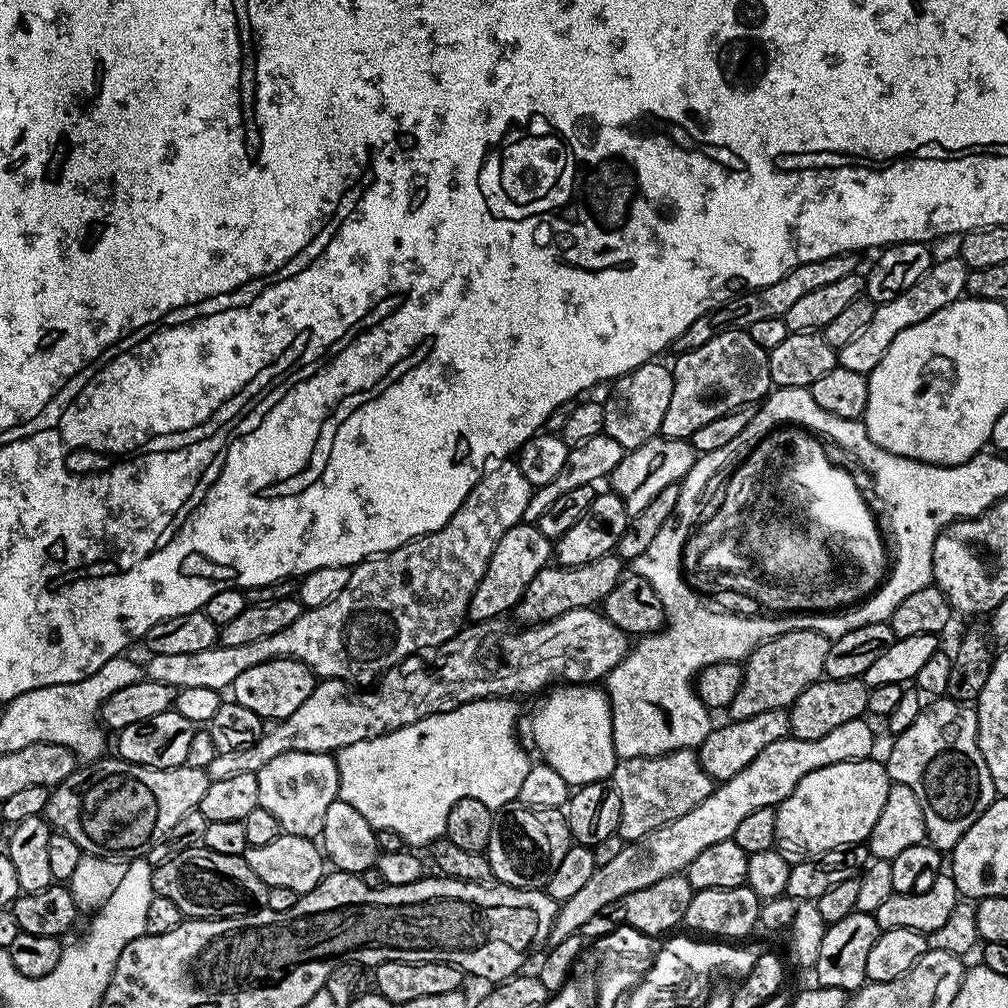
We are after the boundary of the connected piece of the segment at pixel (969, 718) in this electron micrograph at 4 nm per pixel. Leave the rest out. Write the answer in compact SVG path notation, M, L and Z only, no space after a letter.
M947 698L933 699L893 740L886 759L889 781L910 786L922 802L927 843L951 850L998 798L986 758L982 758L975 707Z

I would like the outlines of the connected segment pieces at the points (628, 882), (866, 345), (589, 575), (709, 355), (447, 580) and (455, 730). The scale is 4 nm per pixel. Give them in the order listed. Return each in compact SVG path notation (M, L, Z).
M861 718L846 722L830 730L830 734L813 740L785 738L770 742L770 746L766 746L766 750L762 750L762 754L758 754L758 758L754 758L746 770L713 787L712 793L701 804L694 806L690 814L682 814L682 818L646 834L641 840L625 843L622 854L606 862L606 866L597 867L594 874L590 874L590 882L586 882L578 894L557 907L551 943L557 944L562 942L562 938L577 935L586 922L590 922L590 918L607 913L611 904L619 905L624 897L634 894L634 890L646 890L646 886L654 886L654 882L662 882L662 878L683 873L690 862L694 862L694 858L706 850L706 846L730 840L734 830L738 830L738 822L742 822L746 814L779 806L806 774L822 770L822 766L834 766L834 762L869 759L873 755L876 736L866 721Z
M952 254L945 260L937 259L932 268L926 270L926 274L922 274L914 286L910 286L910 290L902 290L902 294L898 294L898 298L890 298L890 302L877 304L873 320L851 342L846 342L846 346L838 350L839 367L865 374L872 372L874 366L882 362L882 354L890 350L890 342L894 342L902 330L918 326L918 322L926 322L930 314L938 314L938 310L950 306L967 293L966 278L969 271L968 264L959 255Z
M615 554L594 558L594 562L586 562L577 568L543 568L538 574L534 574L534 582L526 586L526 594L522 594L522 598L516 603L514 616L520 619L521 625L527 626L541 624L543 620L553 620L558 618L558 614L566 614L570 610L599 605L606 598L606 594L614 590L625 572L625 561Z
M747 330L717 332L706 346L679 353L675 358L676 364L671 365L674 394L660 427L660 435L670 440L688 440L694 430L702 430L706 422L714 422L714 418L722 418L763 401L773 387L768 352L750 338Z
M497 463L495 466L489 467L487 471L485 471L477 484L470 490L470 494L464 499L459 510L446 522L444 528L440 528L437 532L431 532L425 536L419 536L417 540L406 542L402 546L398 546L392 552L374 556L370 560L364 560L360 564L355 565L350 574L350 582L346 582L346 590L342 590L342 594L338 594L338 598L326 602L326 606L305 608L303 614L300 615L293 624L286 626L286 630L278 630L278 634L270 634L270 638L261 638L259 642L250 642L250 646L217 646L210 650L198 650L195 654L149 655L147 657L148 668L146 664L147 679L153 680L154 682L166 682L166 686L174 686L177 690L195 686L208 688L209 690L218 690L223 693L225 690L231 689L234 678L238 678L238 674L243 674L246 670L250 670L250 666L258 666L262 662L270 662L271 660L300 660L310 671L316 673L317 677L325 680L347 680L348 683L353 686L375 685L385 672L389 672L395 664L400 664L407 656L415 656L423 653L423 648L435 650L439 644L445 644L447 640L454 638L454 634L460 632L460 629L464 627L468 620L468 603L470 602L470 598L474 594L478 582L482 582L482 574L486 574L486 566L490 562L490 554L494 554L494 546L498 546L498 538L502 538L502 534L506 534L506 530L510 530L515 524L523 521L526 502L530 502L532 489L532 484L526 482L526 478L522 474L519 463Z
M512 698L475 700L449 712L427 716L384 736L340 749L336 756L340 771L339 799L350 802L372 828L394 830L408 846L428 846L441 839L454 802L462 798L478 798L478 802L493 810L509 807L519 797L522 778L526 778L530 767L530 759L516 741L516 704Z

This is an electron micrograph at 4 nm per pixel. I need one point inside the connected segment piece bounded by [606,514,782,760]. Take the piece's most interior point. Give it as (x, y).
(655, 708)

